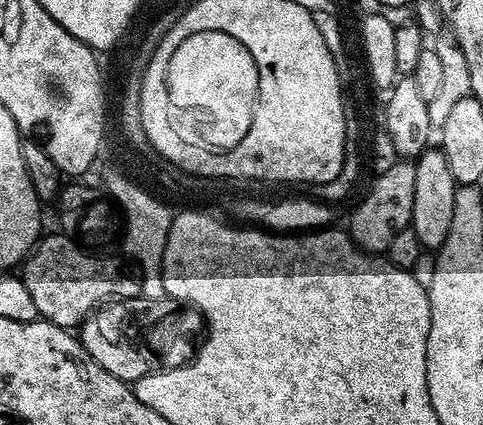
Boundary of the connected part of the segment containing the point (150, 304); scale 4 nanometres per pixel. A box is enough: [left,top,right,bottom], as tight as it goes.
[77,297,205,385]

